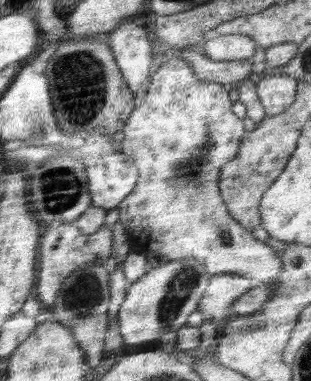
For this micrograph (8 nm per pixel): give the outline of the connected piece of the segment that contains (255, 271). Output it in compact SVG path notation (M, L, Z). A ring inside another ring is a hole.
M174 56L162 64L162 66L150 76L151 82L147 82L144 88L144 93L138 98L136 108L133 109L127 124L124 126L123 140L120 141L123 154L127 158L131 158L133 166L137 166L140 171L140 178L136 182L136 188L132 191L119 208L119 221L123 224L124 228L129 230L128 238L134 244L134 247L142 252L155 252L155 254L163 254L169 260L175 260L183 257L193 257L197 259L205 267L205 270L212 277L221 273L237 273L240 275L247 275L254 280L255 283L270 284L279 273L281 273L281 258L277 258L277 252L273 250L264 241L257 240L248 228L241 226L231 215L226 208L226 205L221 199L219 191L219 176L221 176L221 168L223 164L227 164L229 160L233 160L239 152L239 140L245 135L245 124L233 114L231 110L231 100L229 100L229 92L223 90L223 84L217 82L204 82L197 78L194 68L186 62Z

